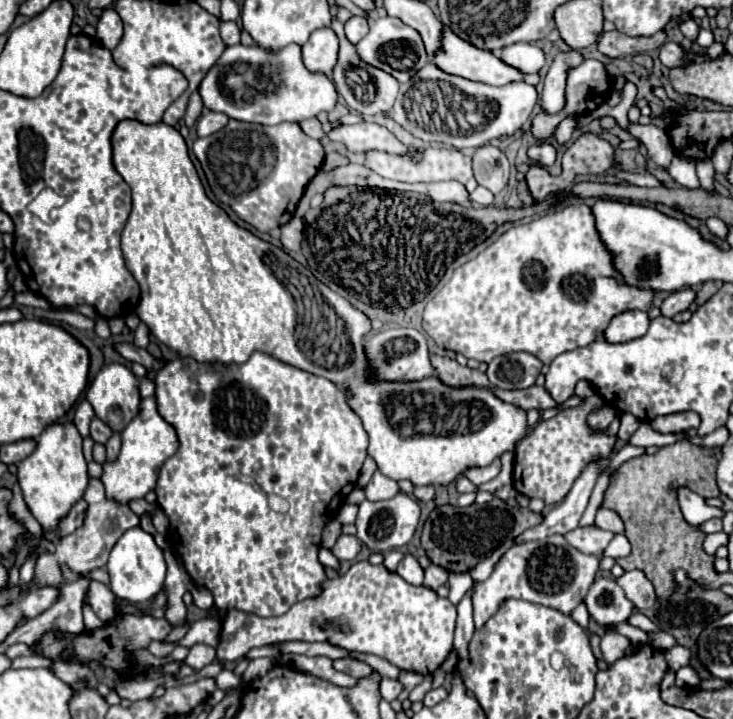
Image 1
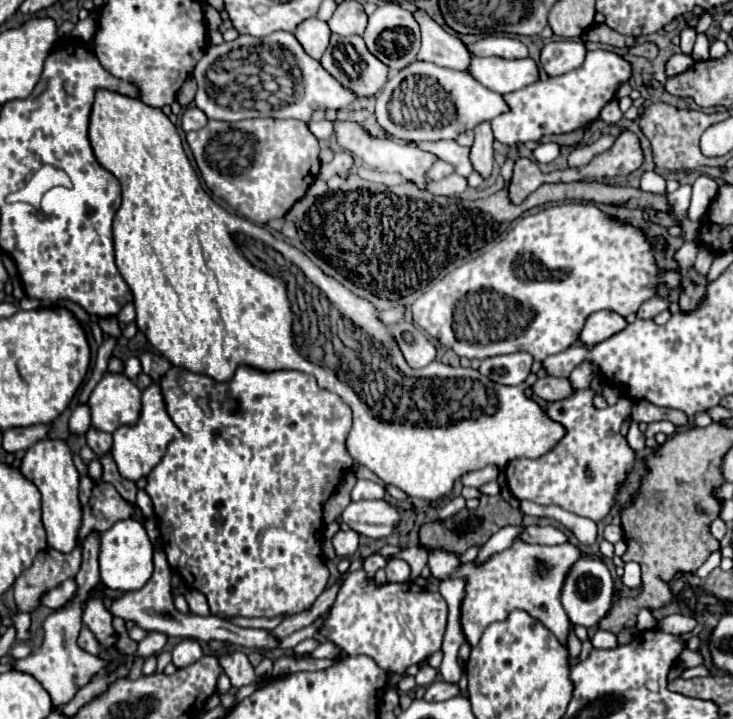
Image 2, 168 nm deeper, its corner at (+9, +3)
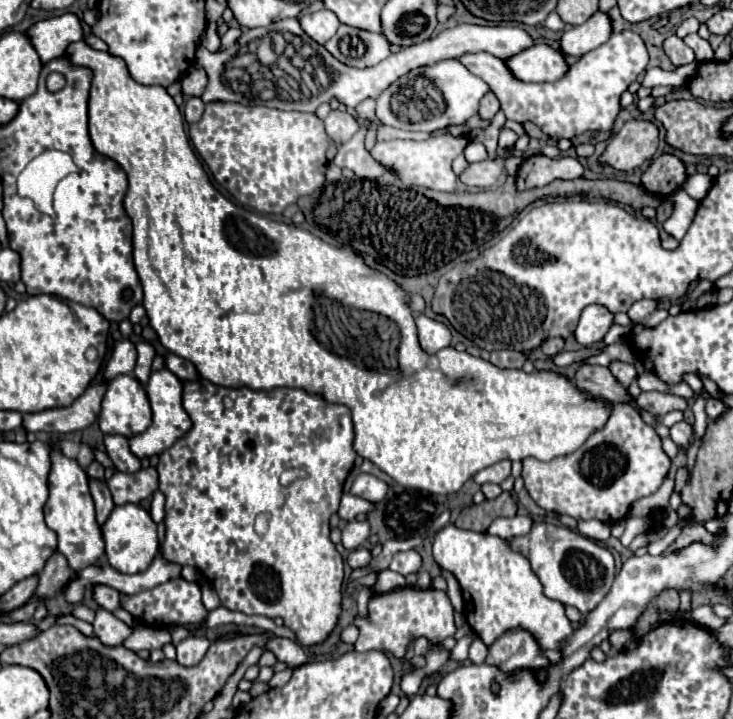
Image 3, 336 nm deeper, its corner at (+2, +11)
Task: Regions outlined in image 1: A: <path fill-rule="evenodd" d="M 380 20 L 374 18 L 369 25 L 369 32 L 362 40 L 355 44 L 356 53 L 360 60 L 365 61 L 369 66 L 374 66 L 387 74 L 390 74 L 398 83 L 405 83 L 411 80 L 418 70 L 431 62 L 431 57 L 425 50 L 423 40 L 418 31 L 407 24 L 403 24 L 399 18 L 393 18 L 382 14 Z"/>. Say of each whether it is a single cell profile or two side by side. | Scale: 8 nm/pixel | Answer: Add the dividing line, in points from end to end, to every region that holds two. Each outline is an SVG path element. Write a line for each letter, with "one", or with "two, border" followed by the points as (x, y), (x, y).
A: one

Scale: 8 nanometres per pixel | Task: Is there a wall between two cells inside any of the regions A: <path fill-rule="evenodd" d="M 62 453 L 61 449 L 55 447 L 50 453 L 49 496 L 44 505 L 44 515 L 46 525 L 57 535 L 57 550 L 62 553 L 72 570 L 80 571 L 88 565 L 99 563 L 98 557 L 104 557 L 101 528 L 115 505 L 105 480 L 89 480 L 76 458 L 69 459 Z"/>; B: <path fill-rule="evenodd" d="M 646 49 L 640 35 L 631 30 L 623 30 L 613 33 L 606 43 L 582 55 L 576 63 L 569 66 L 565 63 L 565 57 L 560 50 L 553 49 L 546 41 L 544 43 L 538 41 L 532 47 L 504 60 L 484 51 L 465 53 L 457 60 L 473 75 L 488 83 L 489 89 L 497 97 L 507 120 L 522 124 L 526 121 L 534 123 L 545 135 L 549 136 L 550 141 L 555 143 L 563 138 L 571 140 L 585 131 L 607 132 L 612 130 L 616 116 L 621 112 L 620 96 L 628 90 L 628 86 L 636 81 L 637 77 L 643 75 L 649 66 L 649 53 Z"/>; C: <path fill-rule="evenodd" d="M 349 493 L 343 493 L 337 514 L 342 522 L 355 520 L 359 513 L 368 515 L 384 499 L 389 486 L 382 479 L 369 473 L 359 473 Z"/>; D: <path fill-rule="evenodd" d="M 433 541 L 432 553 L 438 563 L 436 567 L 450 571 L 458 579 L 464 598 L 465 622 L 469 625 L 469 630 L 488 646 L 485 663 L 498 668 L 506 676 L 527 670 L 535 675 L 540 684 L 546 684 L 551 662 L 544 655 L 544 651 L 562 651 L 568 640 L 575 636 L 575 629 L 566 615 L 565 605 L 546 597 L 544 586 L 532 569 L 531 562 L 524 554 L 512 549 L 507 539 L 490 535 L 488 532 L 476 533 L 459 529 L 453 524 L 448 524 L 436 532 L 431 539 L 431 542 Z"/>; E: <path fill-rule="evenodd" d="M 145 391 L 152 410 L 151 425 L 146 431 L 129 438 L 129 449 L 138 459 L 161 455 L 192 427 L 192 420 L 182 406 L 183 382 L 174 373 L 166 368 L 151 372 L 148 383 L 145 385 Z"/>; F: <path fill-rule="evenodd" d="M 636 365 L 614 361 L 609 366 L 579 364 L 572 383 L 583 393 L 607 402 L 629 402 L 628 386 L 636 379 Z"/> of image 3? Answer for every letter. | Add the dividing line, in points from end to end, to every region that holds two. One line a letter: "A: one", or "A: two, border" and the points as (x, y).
A: two, border (89, 480), (88, 489), (94, 504), (95, 521), (100, 528)
B: two, border (504, 60), (503, 62), (507, 69), (518, 80), (525, 82), (555, 80), (569, 66)
C: two, border (349, 493), (367, 498), (375, 504)
D: two, border (487, 645), (505, 630), (521, 627), (525, 628), (535, 638), (543, 651)
E: one
F: two, border (609, 366), (609, 371), (615, 380), (627, 387)

